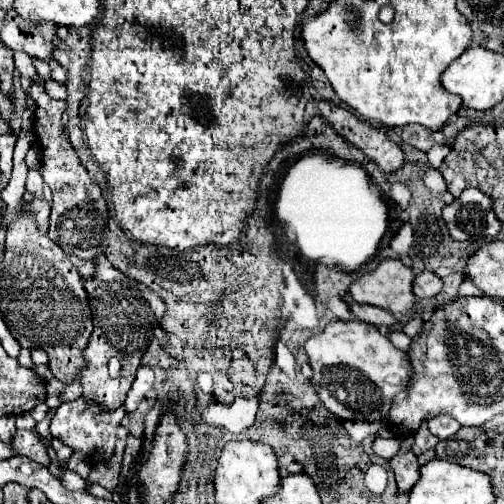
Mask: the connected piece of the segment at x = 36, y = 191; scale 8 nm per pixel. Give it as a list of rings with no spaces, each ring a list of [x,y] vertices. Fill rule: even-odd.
[[[31,169],[26,180],[26,190],[39,199],[44,198],[44,181],[38,169]]]

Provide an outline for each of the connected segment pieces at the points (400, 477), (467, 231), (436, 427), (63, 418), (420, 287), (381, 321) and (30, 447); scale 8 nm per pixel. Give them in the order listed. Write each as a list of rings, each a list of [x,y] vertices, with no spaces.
[[[403,434],[399,442],[401,442],[401,448],[399,448],[397,456],[391,458],[391,468],[395,472],[399,492],[407,492],[419,480],[419,468],[421,468],[421,464],[417,460],[417,456],[411,452],[413,434]]]
[[[467,188],[459,198],[443,208],[443,220],[449,224],[453,240],[469,240],[471,236],[495,236],[501,220],[495,216],[493,200],[477,188]]]
[[[443,414],[443,416],[435,416],[429,420],[429,430],[437,436],[437,438],[449,438],[453,436],[457,430],[461,428],[459,422],[455,422],[455,418]]]
[[[77,398],[75,402],[65,402],[61,408],[57,408],[51,416],[51,438],[61,440],[67,444],[71,450],[81,452],[81,454],[91,454],[91,452],[103,452],[103,456],[111,456],[115,448],[115,430],[121,424],[121,418],[125,416],[123,408],[117,408],[113,412],[101,410],[99,406],[89,406],[83,398]]]
[[[425,270],[421,276],[417,276],[415,282],[413,282],[413,292],[415,292],[415,296],[421,298],[421,300],[425,300],[425,298],[435,298],[441,290],[443,290],[441,278],[439,278],[437,274],[433,274],[433,272],[427,272],[427,270]]]
[[[345,296],[345,300],[349,302],[353,316],[357,316],[361,322],[373,324],[373,326],[377,326],[377,328],[385,326],[385,328],[389,328],[389,330],[399,324],[399,320],[397,320],[391,312],[387,312],[387,310],[383,310],[383,308],[369,306],[369,304],[357,304],[355,300],[349,300],[349,296]]]
[[[17,430],[17,434],[13,436],[13,448],[21,456],[27,456],[27,458],[37,460],[37,462],[45,462],[47,460],[47,464],[49,464],[49,456],[47,456],[47,452],[45,452],[45,448],[39,442],[39,438],[37,438],[35,432]]]

